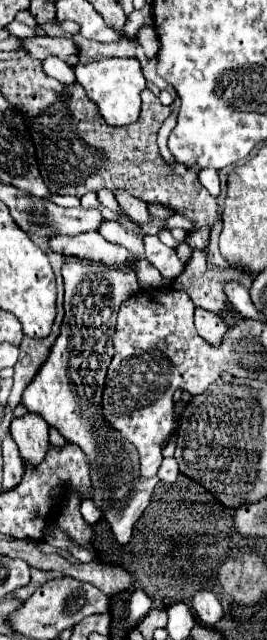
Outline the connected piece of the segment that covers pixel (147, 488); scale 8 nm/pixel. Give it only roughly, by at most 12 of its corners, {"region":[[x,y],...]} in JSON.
{"region":[[64,263],[64,321],[22,403],[86,451],[128,543],[160,479],[102,419],[134,263]]}

